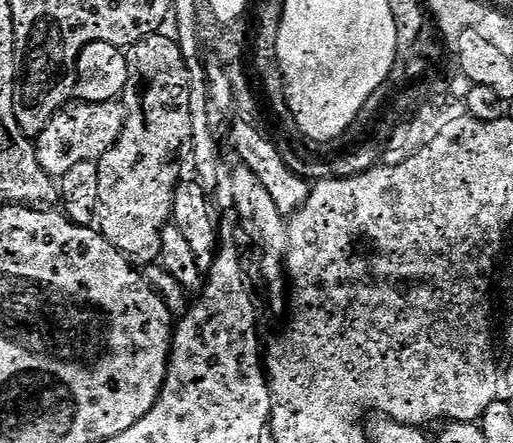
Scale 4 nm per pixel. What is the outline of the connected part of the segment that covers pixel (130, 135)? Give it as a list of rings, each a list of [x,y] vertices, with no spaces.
[[[157,34],[142,38],[127,49],[129,80],[123,90],[122,103],[126,109],[124,129],[106,154],[98,161],[98,187],[102,193],[104,218],[102,231],[114,247],[137,265],[156,264],[162,250],[163,228],[170,224],[175,190],[184,172],[184,160],[192,155],[192,126],[190,116],[191,74],[186,66],[179,42],[171,35]]]

